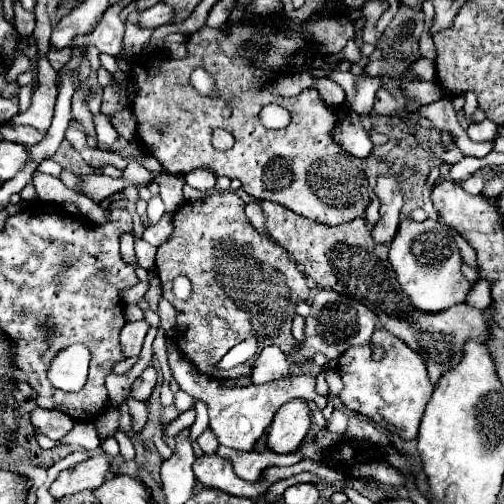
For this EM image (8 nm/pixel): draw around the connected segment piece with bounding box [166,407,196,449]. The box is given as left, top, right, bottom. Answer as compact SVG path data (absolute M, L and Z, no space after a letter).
M192 407L192 409L184 411L184 413L170 425L170 429L166 431L166 433L168 433L168 447L170 447L170 449L174 449L174 435L176 435L180 429L190 427L194 421L196 421L196 409Z

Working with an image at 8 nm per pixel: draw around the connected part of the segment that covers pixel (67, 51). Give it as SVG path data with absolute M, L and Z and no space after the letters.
M50 47L47 58L55 71L59 71L64 65L66 65L72 55L72 50L69 47L65 47L58 50L54 47Z

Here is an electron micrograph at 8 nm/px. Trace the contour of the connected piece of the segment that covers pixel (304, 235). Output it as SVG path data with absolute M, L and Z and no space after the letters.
M260 201L260 205L266 215L268 235L290 253L302 271L310 271L310 277L318 279L318 287L338 287L338 293L346 291L346 295L370 307L380 317L386 331L400 337L424 357L432 383L436 383L444 371L458 365L462 359L464 341L476 339L486 343L490 335L486 317L480 309L474 309L468 303L458 303L446 311L438 311L438 315L430 315L412 307L410 299L406 299L398 287L394 267L390 267L388 243L376 243L372 239L372 227L368 227L366 217L330 227L310 221L277 203Z

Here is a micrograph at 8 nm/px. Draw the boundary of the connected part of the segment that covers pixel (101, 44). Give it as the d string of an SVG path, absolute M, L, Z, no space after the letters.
M122 1L110 5L102 15L102 21L96 25L96 29L88 35L75 37L70 47L94 45L100 53L118 55L124 37L124 21L120 19L120 13L122 13Z

